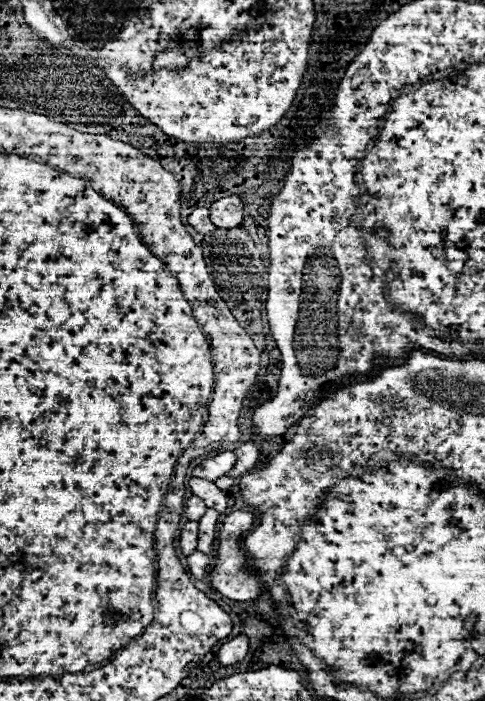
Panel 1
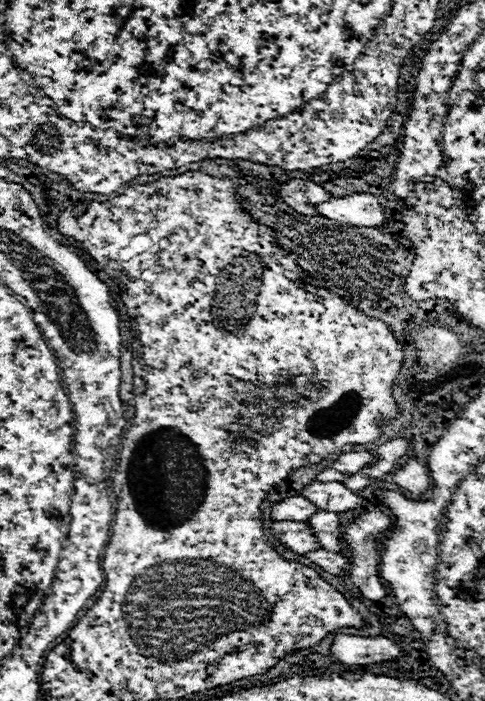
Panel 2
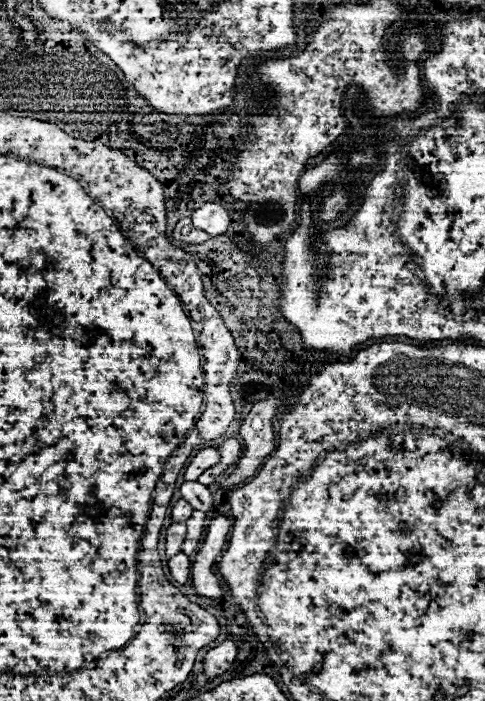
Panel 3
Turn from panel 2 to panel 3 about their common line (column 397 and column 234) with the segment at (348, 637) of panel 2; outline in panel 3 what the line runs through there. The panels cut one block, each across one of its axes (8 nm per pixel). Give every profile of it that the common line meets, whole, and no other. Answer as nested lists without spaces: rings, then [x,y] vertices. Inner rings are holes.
[[[226,640],[220,646],[208,650],[206,658],[204,658],[204,672],[206,672],[206,676],[208,678],[216,678],[216,676],[224,674],[232,666],[232,662],[236,658],[236,652],[238,650],[236,650],[232,640]]]

